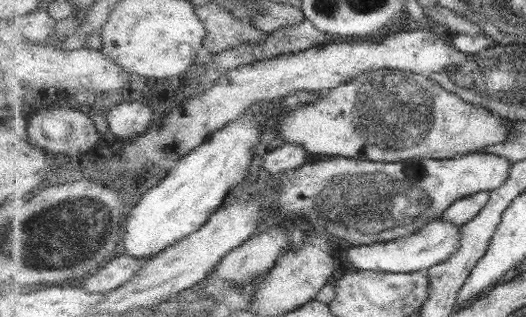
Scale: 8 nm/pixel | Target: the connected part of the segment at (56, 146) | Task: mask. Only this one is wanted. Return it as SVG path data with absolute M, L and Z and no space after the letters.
M41 108L38 113L28 117L24 125L24 133L31 146L43 147L47 153L56 156L63 156L63 153L69 153L69 155L85 153L93 149L101 139L95 127L95 121L89 115L75 109L47 109L45 111Z

